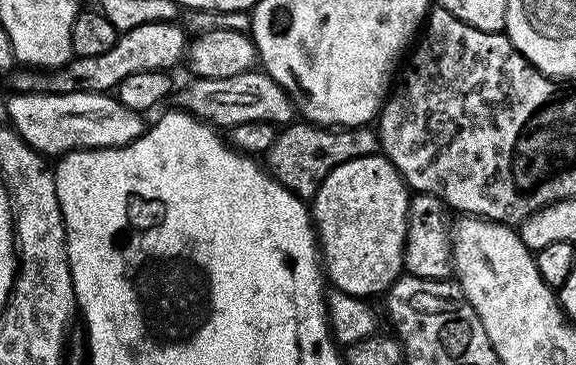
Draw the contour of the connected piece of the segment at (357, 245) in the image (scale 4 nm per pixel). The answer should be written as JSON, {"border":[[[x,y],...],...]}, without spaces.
{"border":[[[384,154],[343,162],[343,166],[335,166],[335,170],[331,170],[327,178],[323,178],[323,186],[319,186],[311,201],[311,215],[319,241],[323,271],[328,283],[336,291],[362,298],[377,295],[380,297],[388,293],[390,286],[397,281],[398,276],[402,275],[405,266],[407,210],[410,195],[409,185]]]}

